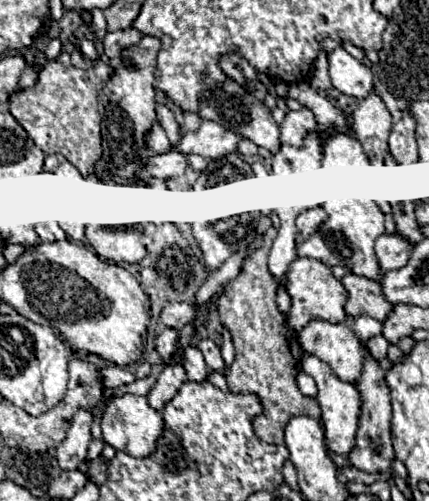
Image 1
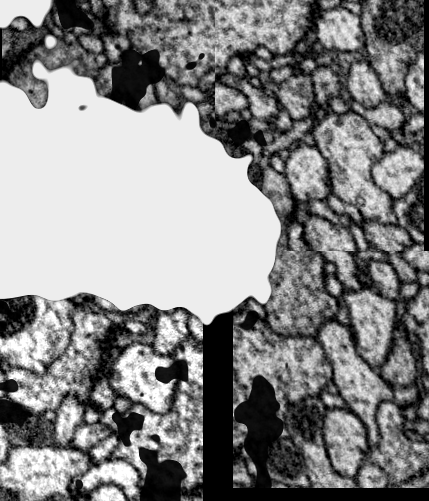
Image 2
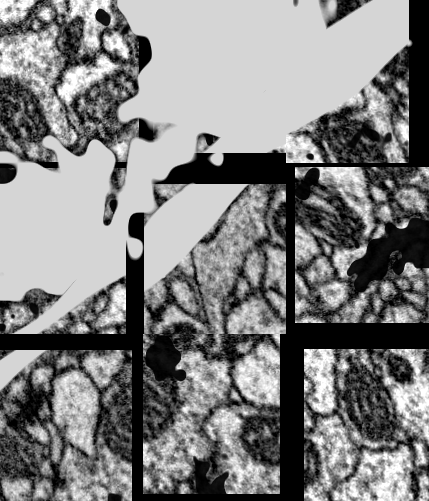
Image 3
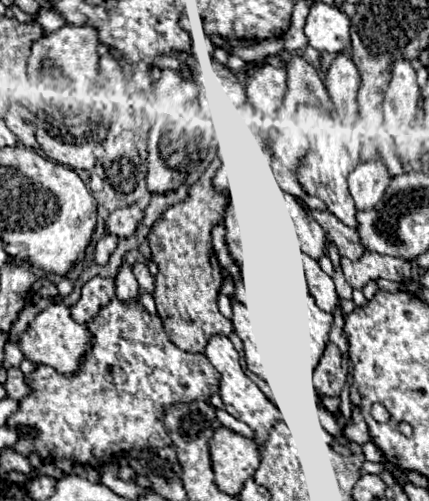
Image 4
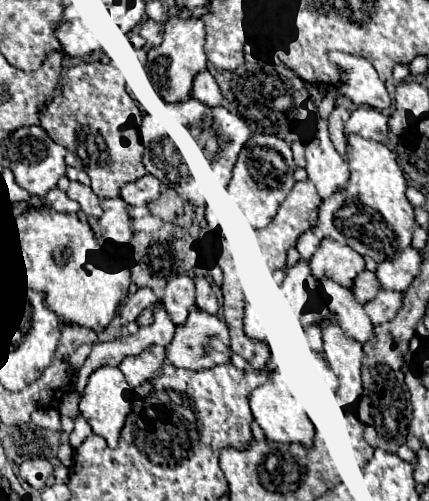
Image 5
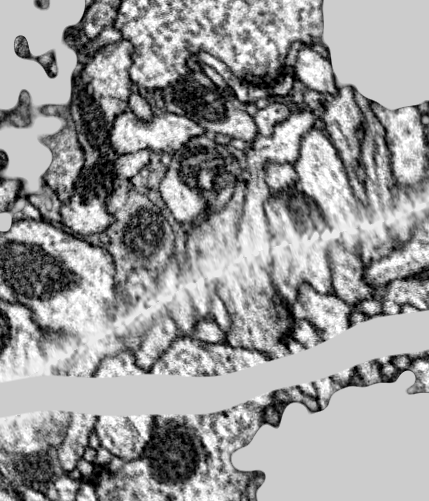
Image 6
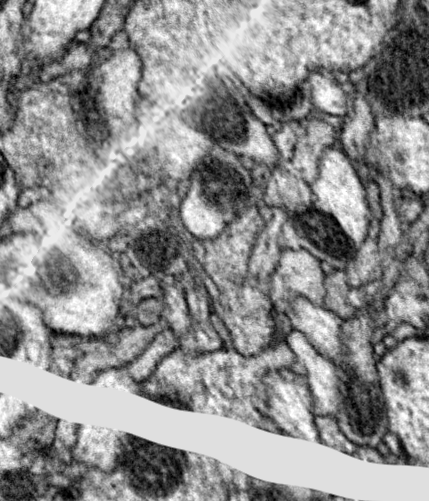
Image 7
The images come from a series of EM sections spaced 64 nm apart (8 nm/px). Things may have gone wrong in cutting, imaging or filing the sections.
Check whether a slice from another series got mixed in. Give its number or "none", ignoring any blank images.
none

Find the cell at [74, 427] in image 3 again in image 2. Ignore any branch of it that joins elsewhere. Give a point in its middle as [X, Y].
[139, 373]

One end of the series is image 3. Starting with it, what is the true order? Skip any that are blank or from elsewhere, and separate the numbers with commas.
3, 5, 7, 6, 1, 4, 2

